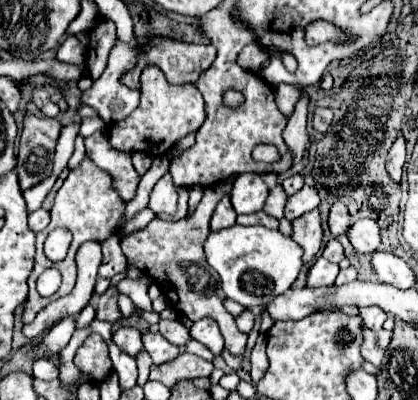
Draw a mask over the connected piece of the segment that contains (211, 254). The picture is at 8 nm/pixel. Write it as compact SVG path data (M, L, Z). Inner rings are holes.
M232 226L210 232L204 244L208 264L220 274L224 294L242 306L266 306L270 298L286 292L302 266L302 248L292 240L264 226Z

